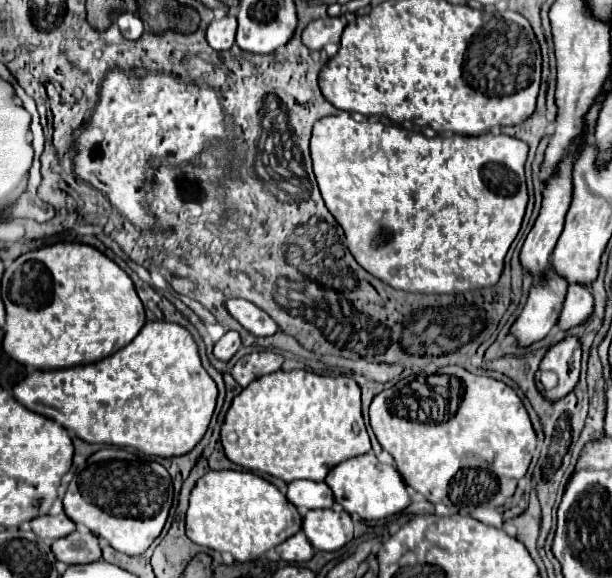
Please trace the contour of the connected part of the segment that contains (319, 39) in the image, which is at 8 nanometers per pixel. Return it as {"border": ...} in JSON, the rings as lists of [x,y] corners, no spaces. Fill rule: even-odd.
{"border":[[[336,16],[336,18],[318,18],[306,26],[302,32],[302,42],[310,50],[322,50],[326,44],[340,44],[340,36],[346,28],[346,18]]]}

